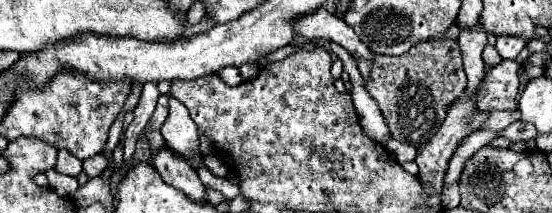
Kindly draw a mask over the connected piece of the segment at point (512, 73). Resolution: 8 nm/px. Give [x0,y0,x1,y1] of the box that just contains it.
[478,61,520,113]

